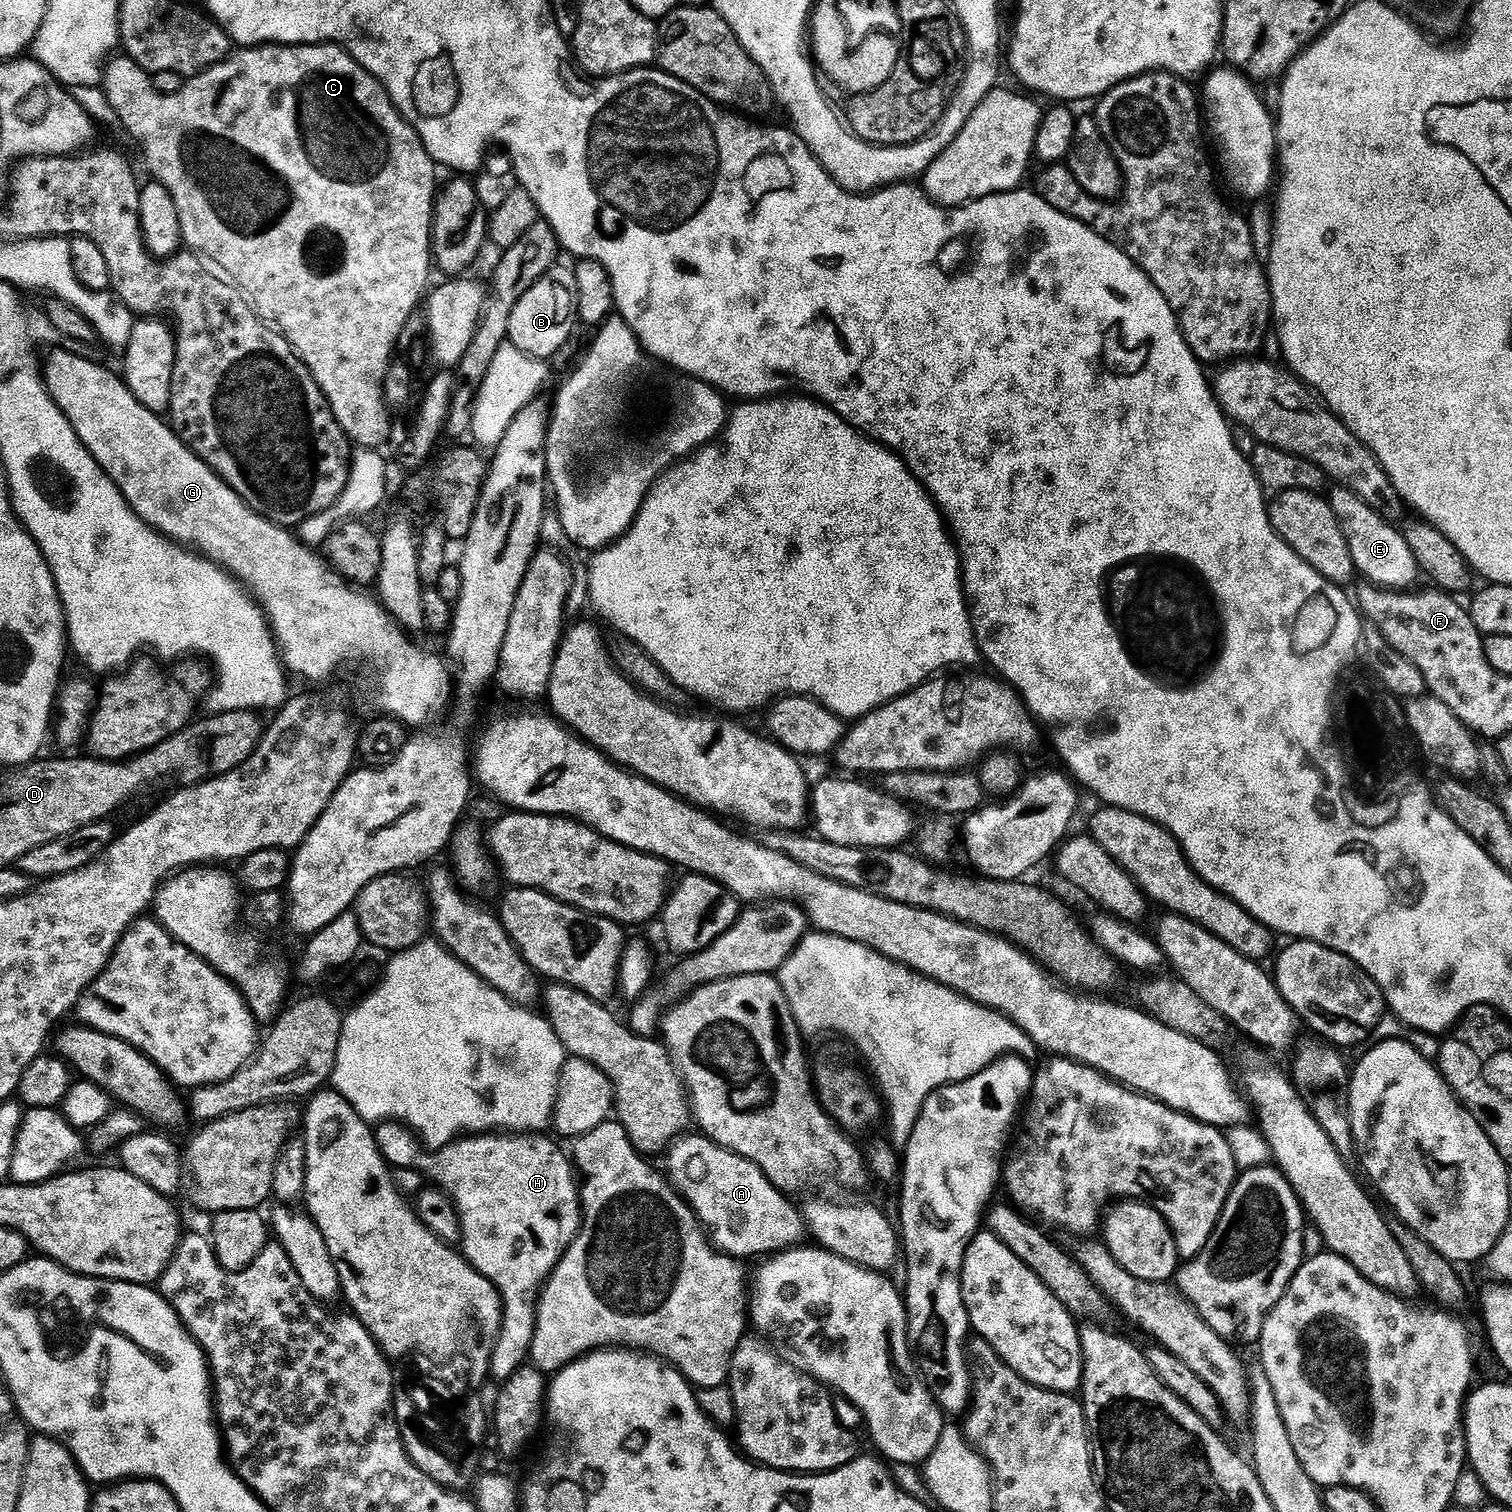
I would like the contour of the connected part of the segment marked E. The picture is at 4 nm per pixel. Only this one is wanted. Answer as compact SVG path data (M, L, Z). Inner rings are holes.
M1339 486L1327 493L1328 505L1334 510L1338 522L1342 526L1342 534L1346 534L1346 542L1350 546L1350 554L1356 563L1356 571L1367 583L1378 584L1382 588L1408 590L1418 577L1418 569L1414 562L1414 554L1410 554L1410 546L1406 542L1403 531L1395 523L1383 520L1358 494Z

